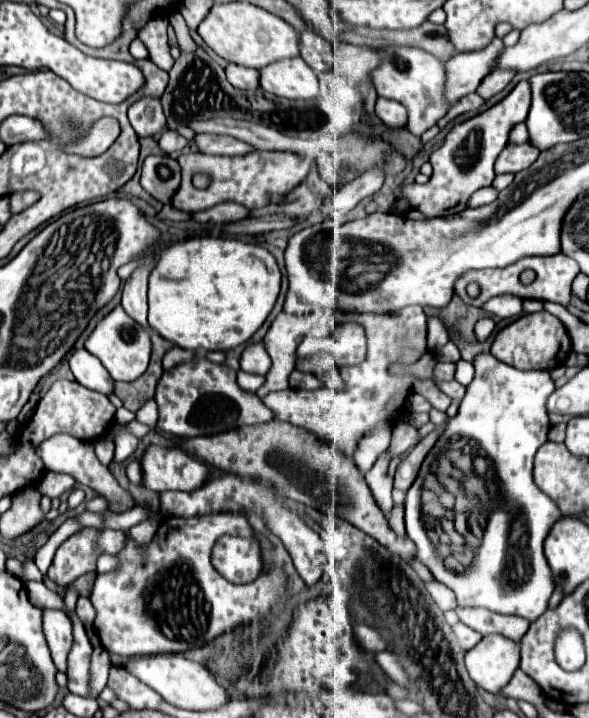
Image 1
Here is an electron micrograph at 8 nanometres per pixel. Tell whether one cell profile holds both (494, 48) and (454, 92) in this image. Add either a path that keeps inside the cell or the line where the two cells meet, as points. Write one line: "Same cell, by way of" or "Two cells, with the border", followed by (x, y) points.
Same cell, by way of (455, 87)

